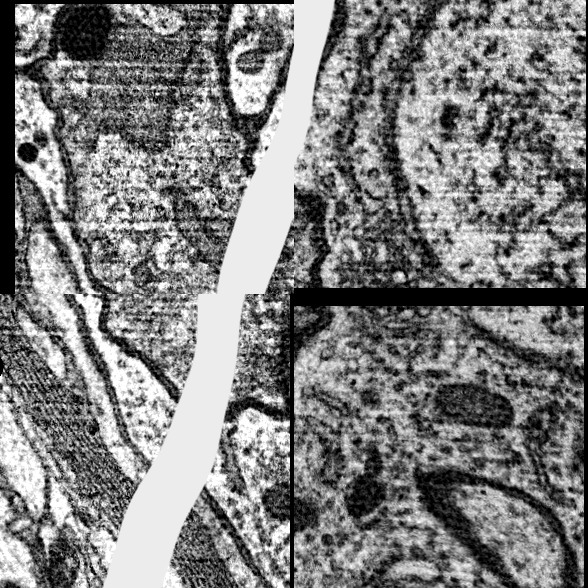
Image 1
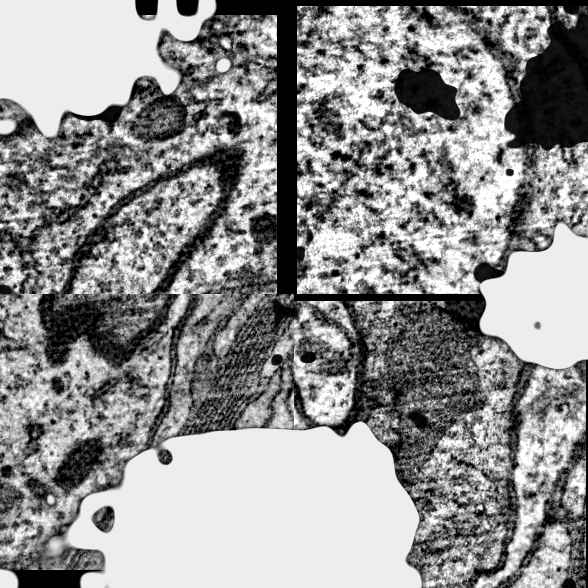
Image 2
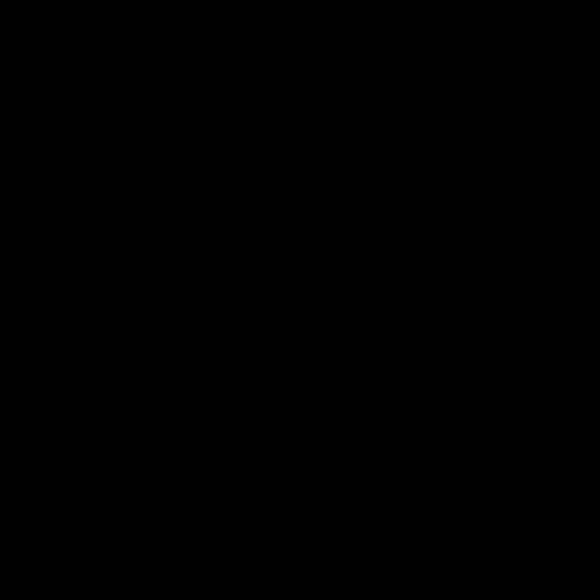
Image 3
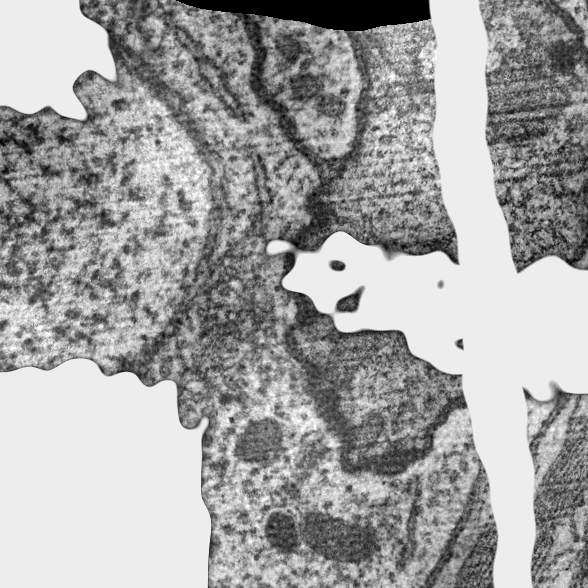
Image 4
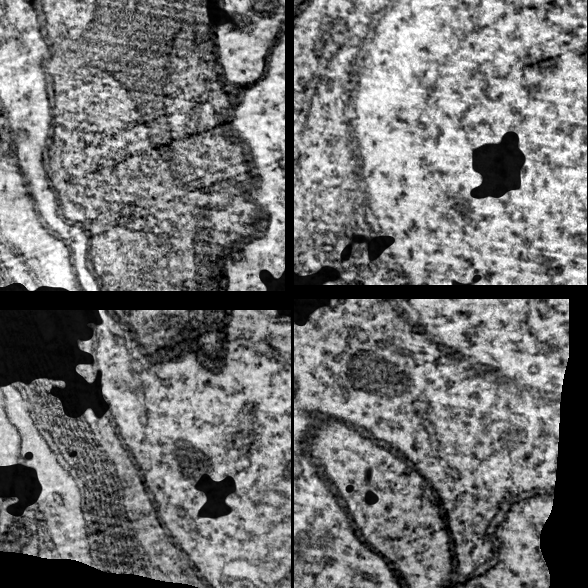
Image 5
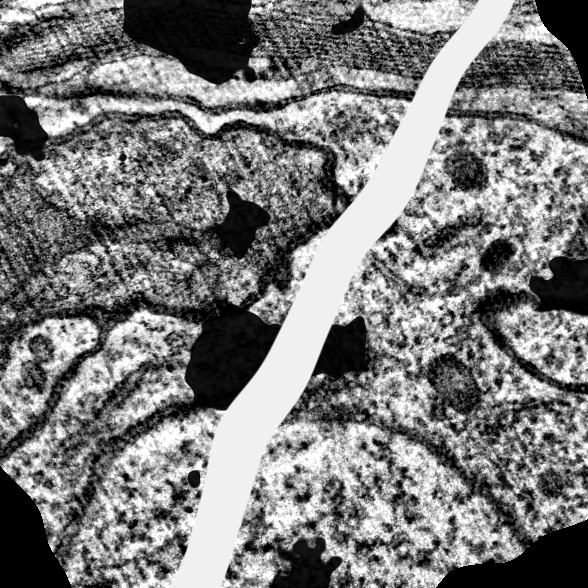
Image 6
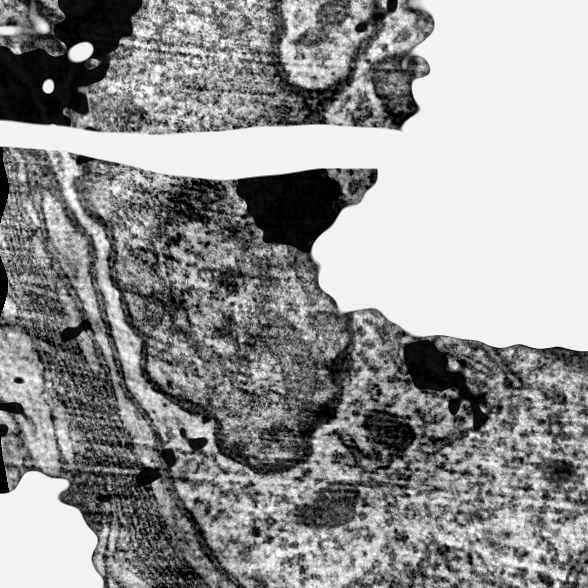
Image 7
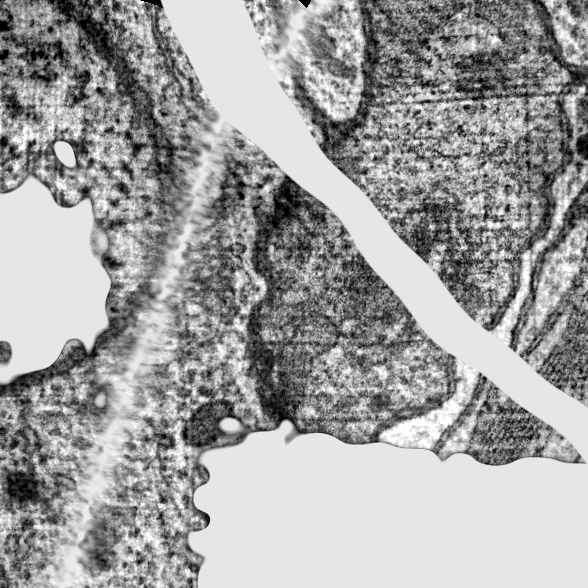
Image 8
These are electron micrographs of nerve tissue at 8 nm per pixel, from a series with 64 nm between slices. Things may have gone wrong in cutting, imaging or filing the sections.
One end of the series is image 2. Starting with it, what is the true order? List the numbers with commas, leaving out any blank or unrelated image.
2, 5, 6, 1, 4, 8, 7

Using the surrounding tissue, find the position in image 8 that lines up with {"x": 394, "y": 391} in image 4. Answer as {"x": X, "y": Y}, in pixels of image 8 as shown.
{"x": 345, "y": 389}

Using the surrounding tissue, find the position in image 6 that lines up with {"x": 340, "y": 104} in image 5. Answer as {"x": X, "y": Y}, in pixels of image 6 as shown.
{"x": 154, "y": 398}

